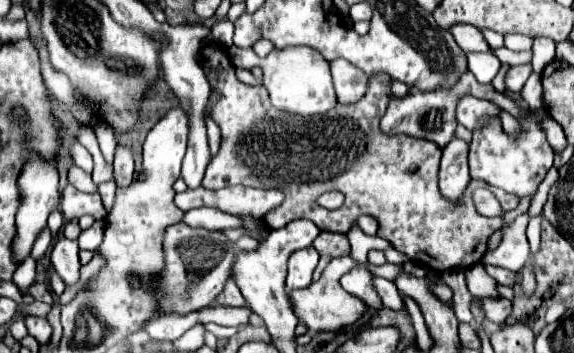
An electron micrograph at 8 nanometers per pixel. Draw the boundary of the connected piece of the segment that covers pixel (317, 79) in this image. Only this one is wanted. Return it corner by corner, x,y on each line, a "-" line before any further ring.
294,46
286,50
272,50
266,58
260,60
264,70
266,88
270,94
270,104
276,110
298,114
298,116
316,116
326,114
336,106
336,94
332,86
330,66
320,52
306,46

